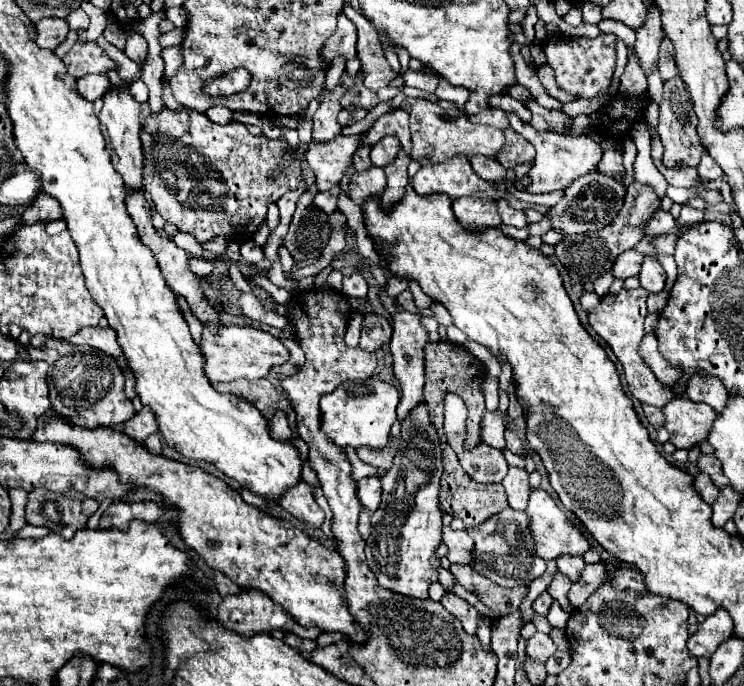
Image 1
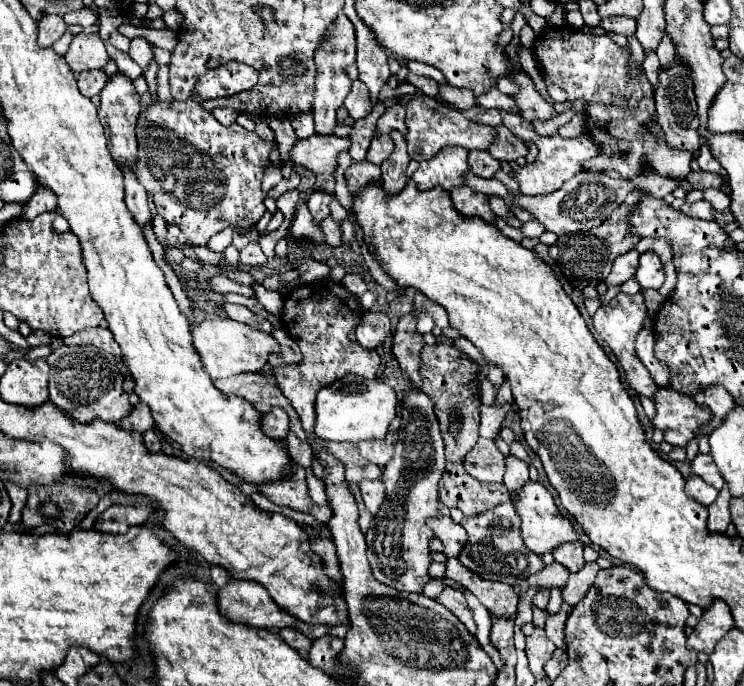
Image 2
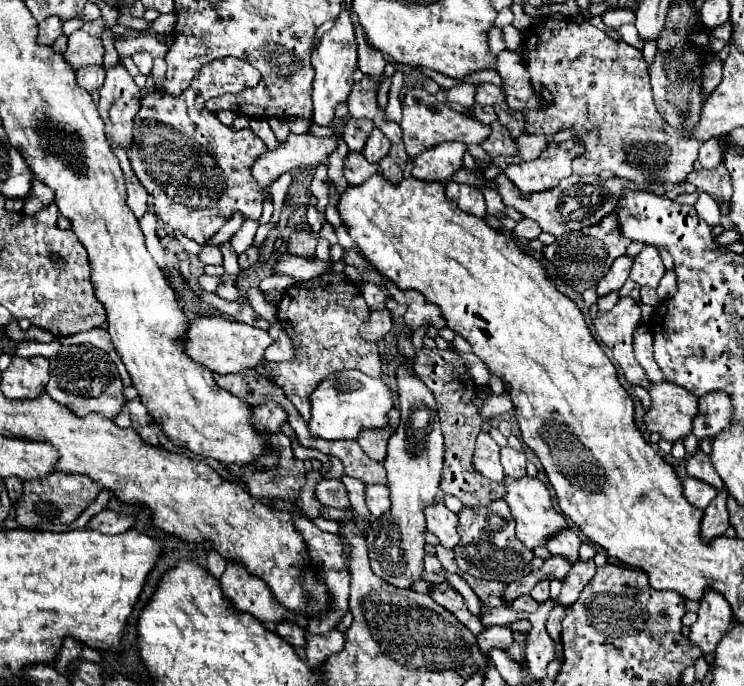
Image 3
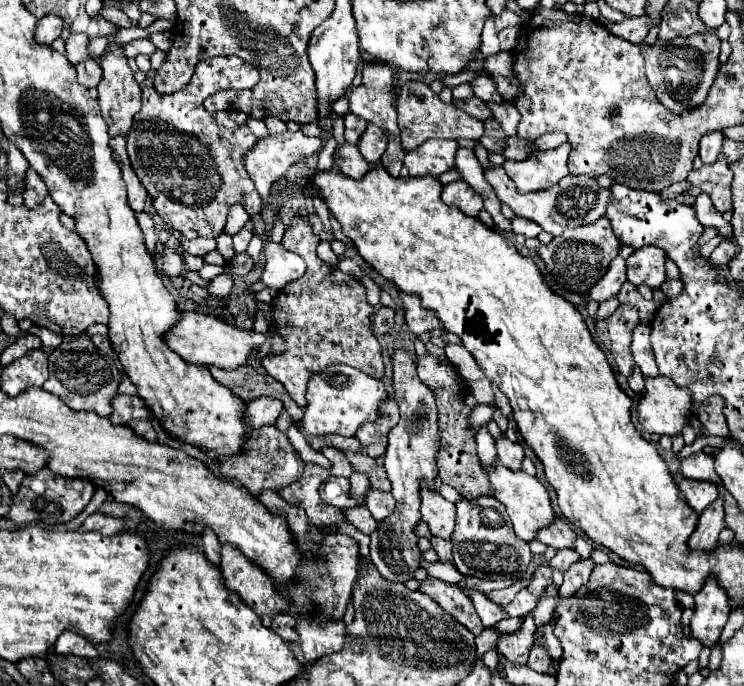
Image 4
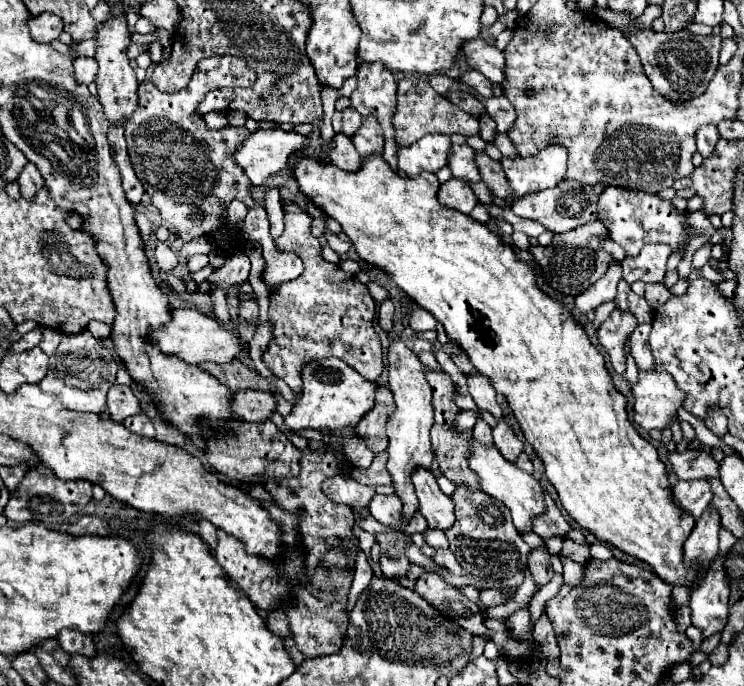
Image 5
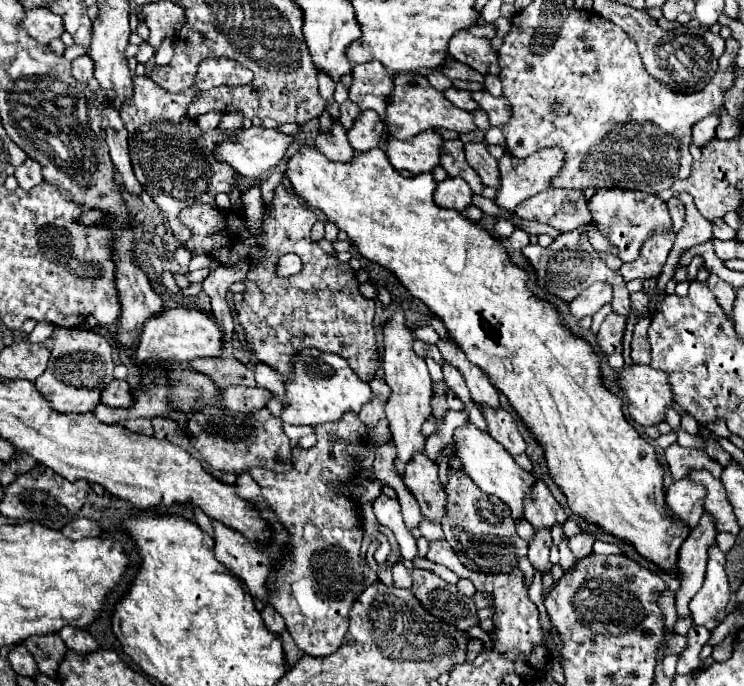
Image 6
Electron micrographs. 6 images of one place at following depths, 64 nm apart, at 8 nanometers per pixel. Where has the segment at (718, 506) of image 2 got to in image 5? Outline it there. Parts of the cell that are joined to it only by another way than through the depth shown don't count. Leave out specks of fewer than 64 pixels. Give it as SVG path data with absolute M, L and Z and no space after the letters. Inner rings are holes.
M710 504L704 514L698 518L692 534L684 544L684 562L690 564L698 560L704 568L718 556L718 530L720 530L720 514Z

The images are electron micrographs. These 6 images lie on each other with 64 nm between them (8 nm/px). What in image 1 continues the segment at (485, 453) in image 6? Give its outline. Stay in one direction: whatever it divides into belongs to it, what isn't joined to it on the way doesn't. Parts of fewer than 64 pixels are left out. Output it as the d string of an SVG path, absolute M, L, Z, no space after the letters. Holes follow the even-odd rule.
M532 490L530 494L530 500L528 500L528 508L526 508L526 514L530 516L530 534L534 538L534 546L536 546L536 552L540 558L544 560L556 560L558 556L564 556L564 554L570 554L570 556L582 556L586 554L588 550L592 550L592 542L588 538L588 534L574 526L566 514L558 508L558 504L544 492L544 490Z

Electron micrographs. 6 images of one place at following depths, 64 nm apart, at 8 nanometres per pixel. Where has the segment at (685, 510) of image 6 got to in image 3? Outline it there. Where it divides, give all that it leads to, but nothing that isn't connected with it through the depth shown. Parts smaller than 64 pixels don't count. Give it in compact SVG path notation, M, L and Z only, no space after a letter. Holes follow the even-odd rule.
M686 478L684 480L684 496L688 498L690 504L704 510L714 500L716 488L708 486L708 484L704 484L704 482L696 480L696 478Z

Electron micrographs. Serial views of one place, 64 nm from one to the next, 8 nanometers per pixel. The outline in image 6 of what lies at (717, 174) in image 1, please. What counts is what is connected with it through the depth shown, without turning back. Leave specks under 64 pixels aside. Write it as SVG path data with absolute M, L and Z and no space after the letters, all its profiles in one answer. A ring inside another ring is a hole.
M708 116L708 120L700 120L700 124L696 124L696 128L692 128L694 144L696 144L700 150L706 148L710 140L714 140L718 120L720 120L720 116Z

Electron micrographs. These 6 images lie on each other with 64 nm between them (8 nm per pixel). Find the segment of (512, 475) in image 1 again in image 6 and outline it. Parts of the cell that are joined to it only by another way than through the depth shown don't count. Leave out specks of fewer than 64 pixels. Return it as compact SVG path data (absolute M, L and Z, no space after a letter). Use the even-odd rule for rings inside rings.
M482 406L484 410L484 418L488 422L488 434L506 448L506 452L510 452L512 456L522 454L526 450L526 442L522 440L514 418L504 410L492 410L488 406Z

